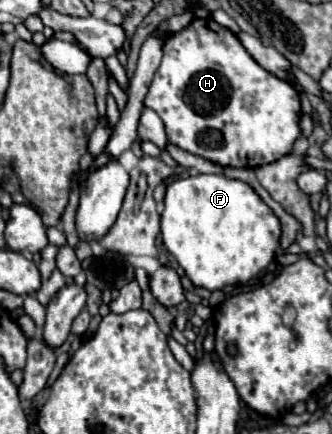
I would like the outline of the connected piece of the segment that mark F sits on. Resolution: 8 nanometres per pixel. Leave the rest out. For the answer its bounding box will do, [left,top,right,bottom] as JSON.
[161,174,279,290]

